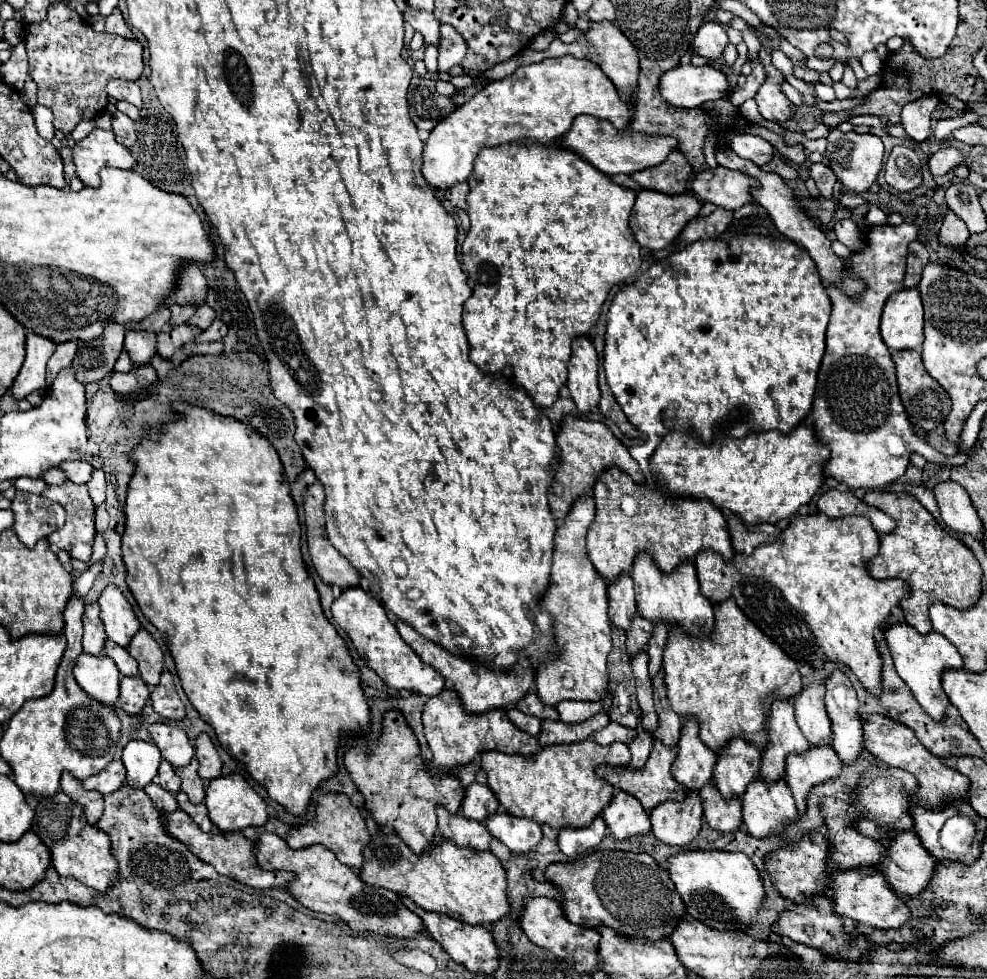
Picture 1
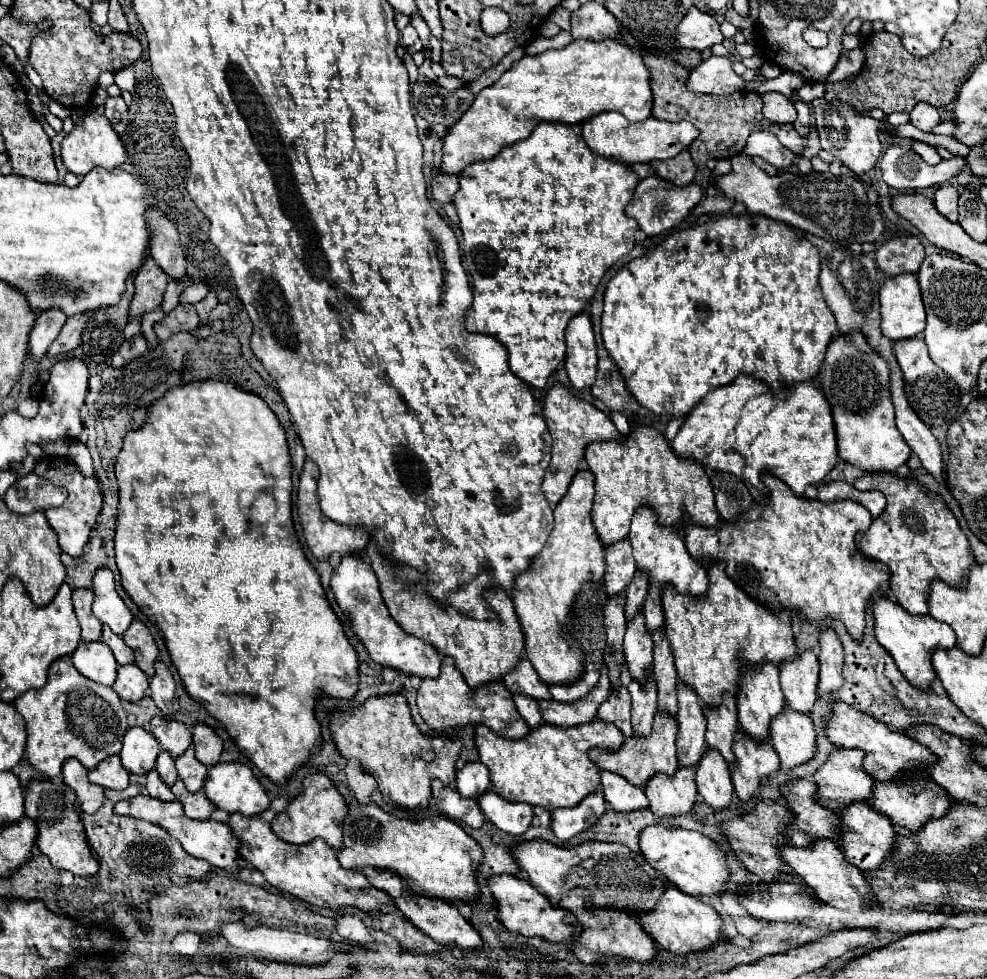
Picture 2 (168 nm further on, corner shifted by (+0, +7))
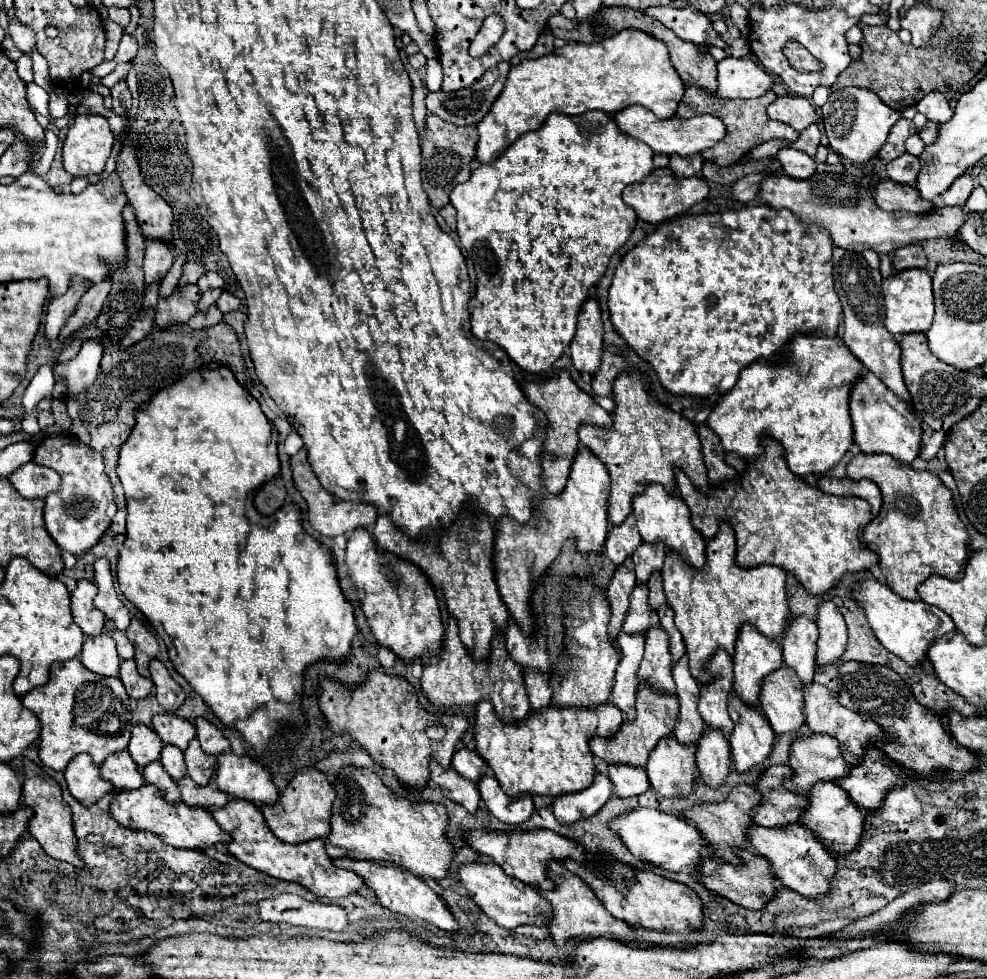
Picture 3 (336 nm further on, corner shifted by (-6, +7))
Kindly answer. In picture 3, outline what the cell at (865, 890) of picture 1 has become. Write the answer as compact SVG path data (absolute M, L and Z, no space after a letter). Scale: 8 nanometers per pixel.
M794 824L792 828L760 828L760 826L752 826L752 832L748 832L748 840L750 844L758 850L758 854L762 854L764 858L770 860L774 874L782 880L782 884L806 898L816 898L820 894L828 894L832 890L830 880L836 876L838 872L838 864L836 858L824 848L824 844L816 838L816 834L802 826L802 824Z

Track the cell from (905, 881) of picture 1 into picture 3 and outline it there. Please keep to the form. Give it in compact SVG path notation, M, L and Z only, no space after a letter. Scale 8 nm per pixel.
M818 784L816 788L812 788L812 796L808 798L808 810L804 814L806 816L802 818L802 824L812 828L818 840L824 840L824 846L832 856L850 854L858 848L866 826L866 812L838 784Z

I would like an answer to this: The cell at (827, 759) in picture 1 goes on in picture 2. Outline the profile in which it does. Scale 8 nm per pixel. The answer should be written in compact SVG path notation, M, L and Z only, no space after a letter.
M786 706L786 712L774 716L774 724L770 724L770 742L780 756L780 766L784 770L810 760L816 754L812 718Z

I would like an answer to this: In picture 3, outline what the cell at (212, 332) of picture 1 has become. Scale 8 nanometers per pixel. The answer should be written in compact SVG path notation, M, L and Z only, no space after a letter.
M224 290L224 292L222 292L222 296L216 300L216 306L218 306L218 310L220 310L220 312L228 314L228 312L234 312L234 310L238 310L238 308L240 308L240 300L238 300L236 296L232 296L232 294L228 294L228 292Z

